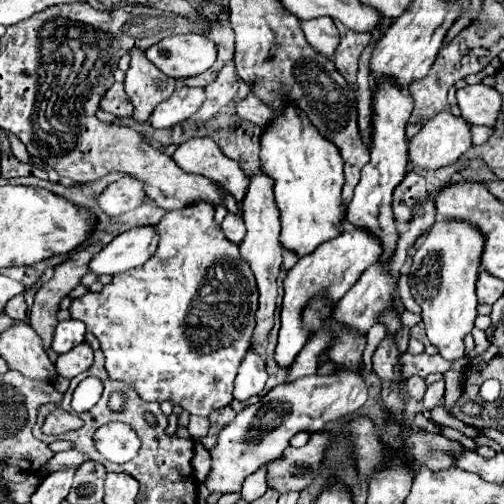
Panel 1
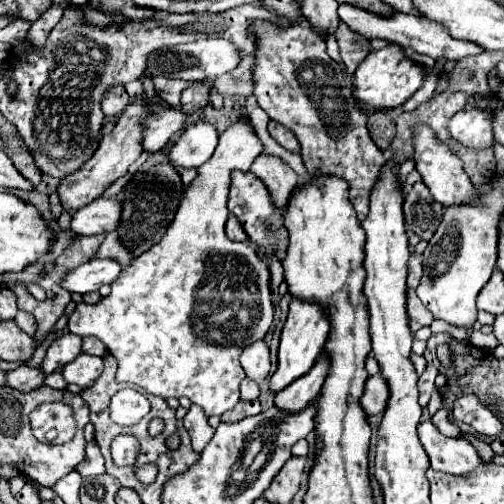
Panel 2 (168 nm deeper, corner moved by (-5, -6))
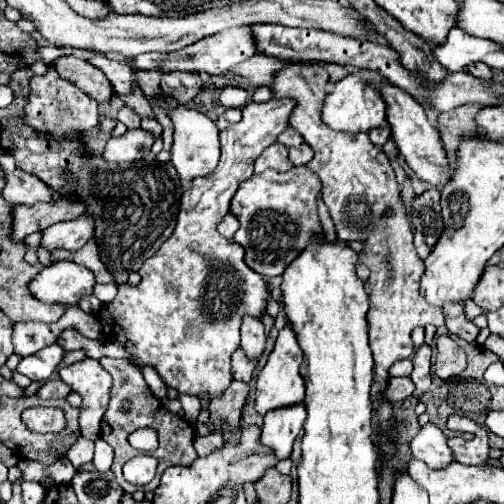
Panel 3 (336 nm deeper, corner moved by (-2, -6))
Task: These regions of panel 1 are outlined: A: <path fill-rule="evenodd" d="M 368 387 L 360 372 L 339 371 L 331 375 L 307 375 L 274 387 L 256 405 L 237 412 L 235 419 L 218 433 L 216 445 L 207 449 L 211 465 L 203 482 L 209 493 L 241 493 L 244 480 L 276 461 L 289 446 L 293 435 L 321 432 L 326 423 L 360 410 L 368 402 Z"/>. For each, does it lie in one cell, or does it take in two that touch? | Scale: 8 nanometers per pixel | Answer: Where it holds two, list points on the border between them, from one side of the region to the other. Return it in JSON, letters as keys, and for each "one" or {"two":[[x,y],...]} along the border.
{"A":"one"}

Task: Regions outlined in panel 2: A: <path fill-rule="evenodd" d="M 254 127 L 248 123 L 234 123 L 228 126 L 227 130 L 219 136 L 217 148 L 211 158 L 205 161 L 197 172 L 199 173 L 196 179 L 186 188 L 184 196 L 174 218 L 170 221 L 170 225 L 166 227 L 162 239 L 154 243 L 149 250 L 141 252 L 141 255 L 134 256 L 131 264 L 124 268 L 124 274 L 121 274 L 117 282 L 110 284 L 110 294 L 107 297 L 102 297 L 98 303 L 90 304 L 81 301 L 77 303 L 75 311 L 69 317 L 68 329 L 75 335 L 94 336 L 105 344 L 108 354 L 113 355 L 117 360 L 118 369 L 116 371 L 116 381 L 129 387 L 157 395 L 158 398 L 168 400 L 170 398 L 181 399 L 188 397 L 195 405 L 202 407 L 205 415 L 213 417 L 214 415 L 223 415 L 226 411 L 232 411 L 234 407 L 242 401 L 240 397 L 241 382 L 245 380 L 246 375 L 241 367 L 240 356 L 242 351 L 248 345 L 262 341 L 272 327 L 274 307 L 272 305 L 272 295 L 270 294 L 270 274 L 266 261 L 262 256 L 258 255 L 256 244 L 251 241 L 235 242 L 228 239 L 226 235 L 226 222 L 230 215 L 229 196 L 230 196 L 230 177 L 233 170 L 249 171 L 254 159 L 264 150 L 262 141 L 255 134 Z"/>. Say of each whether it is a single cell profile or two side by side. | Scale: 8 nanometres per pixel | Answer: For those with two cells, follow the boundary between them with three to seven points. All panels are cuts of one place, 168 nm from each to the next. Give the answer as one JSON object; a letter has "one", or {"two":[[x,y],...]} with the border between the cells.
{"A":"one"}

